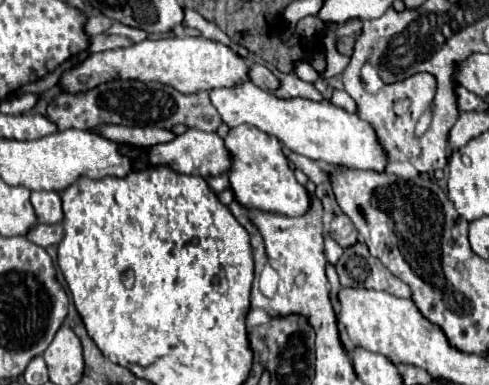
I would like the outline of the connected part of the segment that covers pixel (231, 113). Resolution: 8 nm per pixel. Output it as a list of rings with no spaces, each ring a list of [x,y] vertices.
[[[244,80],[242,84],[236,84],[232,88],[210,90],[210,102],[220,112],[222,122],[226,122],[230,128],[252,124],[262,132],[276,136],[292,152],[310,160],[376,172],[382,172],[386,166],[386,154],[384,150],[380,150],[376,134],[372,134],[372,126],[328,100],[314,102],[306,98],[278,98],[276,94]]]

